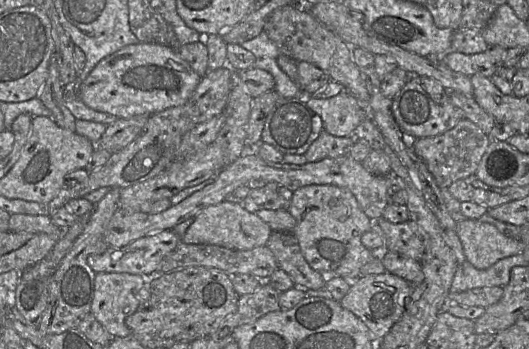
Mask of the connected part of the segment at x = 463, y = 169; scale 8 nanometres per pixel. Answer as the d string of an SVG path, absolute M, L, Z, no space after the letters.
M462 118L452 129L443 134L413 139L413 149L424 161L441 189L448 188L453 182L475 174L490 141L490 136L479 126L467 118Z

